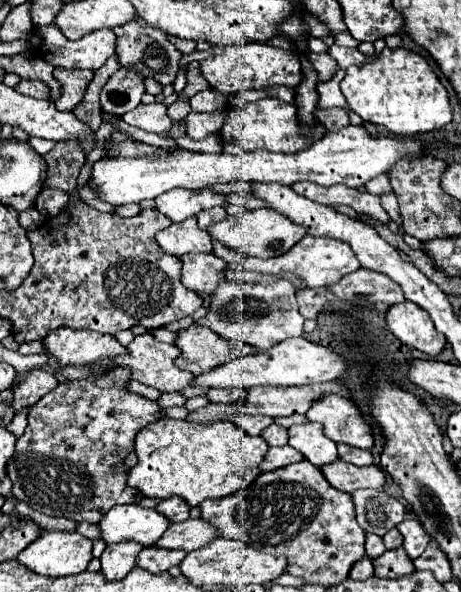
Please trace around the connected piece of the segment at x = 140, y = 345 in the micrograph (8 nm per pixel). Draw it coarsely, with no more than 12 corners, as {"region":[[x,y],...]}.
{"region":[[146,332],[114,358],[132,380],[178,392],[192,374],[174,366],[180,350]]}

